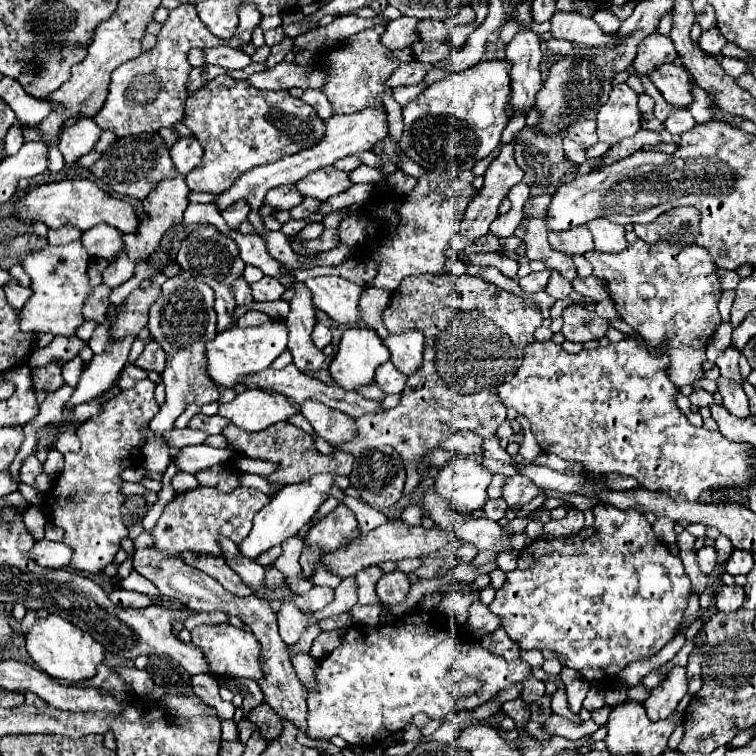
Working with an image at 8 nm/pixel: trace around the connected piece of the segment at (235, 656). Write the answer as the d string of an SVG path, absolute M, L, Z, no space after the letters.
M228 623L214 625L214 627L200 625L192 631L192 643L202 649L204 657L208 661L210 673L214 673L218 677L246 677L246 679L254 679L254 681L264 679L260 643L252 631L238 629Z

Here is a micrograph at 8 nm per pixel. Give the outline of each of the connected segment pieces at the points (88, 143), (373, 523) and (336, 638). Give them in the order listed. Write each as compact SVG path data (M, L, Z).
M86 117L78 119L76 125L64 129L62 139L58 143L58 149L64 155L64 163L72 165L82 155L92 151L100 139L100 133L102 133L102 129L92 119L86 119Z
M344 497L344 503L356 513L358 519L358 529L360 529L360 537L368 535L370 531L374 531L376 527L380 527L382 523L390 521L384 513L380 513L378 509L370 509L366 503L354 499L354 497Z
M334 629L330 633L320 633L314 643L312 643L312 649L308 651L308 655L312 657L324 657L328 655L340 641L342 641L342 635L344 635L344 629Z

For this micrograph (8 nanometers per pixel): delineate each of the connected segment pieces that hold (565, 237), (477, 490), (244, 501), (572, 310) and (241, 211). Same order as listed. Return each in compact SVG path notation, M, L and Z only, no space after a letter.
M578 225L568 231L550 231L548 241L556 251L572 253L572 255L574 253L582 255L582 253L594 249L594 239L592 239L592 233L588 231L586 225Z
M454 459L436 477L436 491L450 501L458 513L472 513L488 499L486 487L492 473L476 459Z
M198 487L192 491L180 493L164 507L162 517L152 529L154 547L160 551L166 551L168 555L178 555L178 557L182 557L180 553L184 551L210 553L214 557L224 557L218 537L224 535L236 545L240 545L252 529L254 515L266 503L270 503L270 497L266 493L258 489L248 489L248 487L238 487L236 491L230 491L230 493L222 493L216 487Z
M570 305L562 313L564 327L562 335L572 343L586 343L592 339L602 339L610 327L610 321L602 319L598 313L588 311L582 305Z
M234 203L234 207L228 207L226 211L222 211L222 217L230 229L240 229L240 225L242 225L242 221L246 221L248 213L250 213L250 207L246 207L246 203Z

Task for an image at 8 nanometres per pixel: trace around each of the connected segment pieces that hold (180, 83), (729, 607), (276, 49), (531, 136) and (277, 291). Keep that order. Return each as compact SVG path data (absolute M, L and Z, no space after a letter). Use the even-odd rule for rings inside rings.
M184 3L178 9L170 11L170 17L162 25L162 31L158 33L158 41L152 47L152 51L146 51L126 63L122 63L112 73L112 83L108 91L108 99L104 107L98 111L94 121L102 129L112 129L118 137L144 133L144 131L158 131L158 127L172 127L182 119L182 103L186 101L188 89L188 75L192 71L192 65L188 63L188 51L190 49L208 49L208 47L220 47L228 45L234 49L242 49L250 43L254 27L260 25L262 13L254 3L240 3L238 11L240 23L236 37L230 41L222 41L208 33L206 25L200 21L194 5Z
M732 585L732 587L726 587L720 589L720 593L716 595L716 607L718 611L724 611L724 613L732 613L732 611L738 611L744 603L746 595L744 595L744 589L738 587L738 585Z
M286 37L286 41L274 45L270 57L268 57L266 63L264 63L264 65L266 65L266 71L268 71L268 69L274 69L274 67L284 59L284 55L286 55L290 49L292 49L292 39L290 39L290 37Z
M526 125L524 129L520 129L514 135L512 143L514 143L514 159L516 159L518 167L524 171L524 183L530 185L532 197L538 197L542 193L556 193L560 179L566 173L576 171L576 167L578 167L578 165L572 165L570 161L566 161L558 133L542 133L534 125Z
M264 275L260 281L252 283L250 287L252 287L252 297L256 301L276 301L284 293L282 283L276 277L268 277L268 275Z

